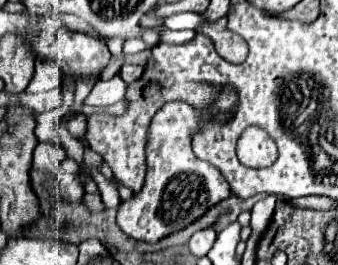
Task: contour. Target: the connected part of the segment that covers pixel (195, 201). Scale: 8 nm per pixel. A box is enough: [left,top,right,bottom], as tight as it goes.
[118,85,238,243]

